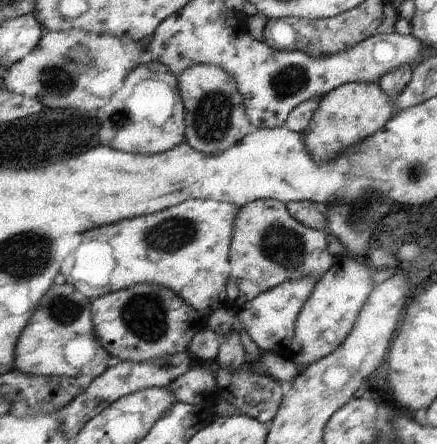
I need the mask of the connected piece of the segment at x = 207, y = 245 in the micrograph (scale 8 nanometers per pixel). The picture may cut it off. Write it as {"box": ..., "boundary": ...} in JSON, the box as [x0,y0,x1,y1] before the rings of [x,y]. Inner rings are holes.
{"box":[61,199,238,317],"boundary":[[[189,199],[156,213],[125,219],[108,226],[100,226],[82,234],[82,244],[61,263],[70,264],[69,278],[85,289],[92,289],[92,299],[129,287],[153,283],[171,289],[200,315],[208,317],[226,305],[227,282],[231,267],[229,255],[231,235],[238,206],[213,199]]]}

